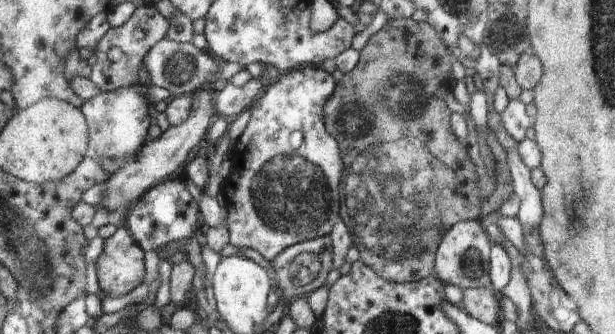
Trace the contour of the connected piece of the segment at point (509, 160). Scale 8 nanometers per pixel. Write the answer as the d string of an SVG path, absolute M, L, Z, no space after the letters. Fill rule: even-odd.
M516 145L506 151L506 164L513 191L521 202L516 217L522 228L537 229L543 217L541 190L531 181L531 169L526 166Z

